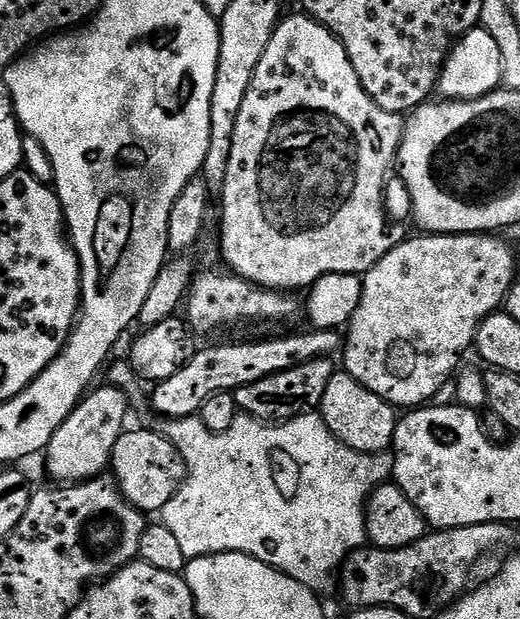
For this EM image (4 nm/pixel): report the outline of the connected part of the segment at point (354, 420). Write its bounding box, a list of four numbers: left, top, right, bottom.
[320,369,400,455]

